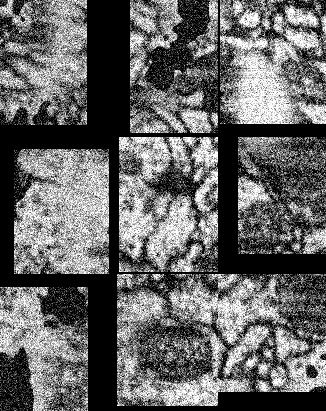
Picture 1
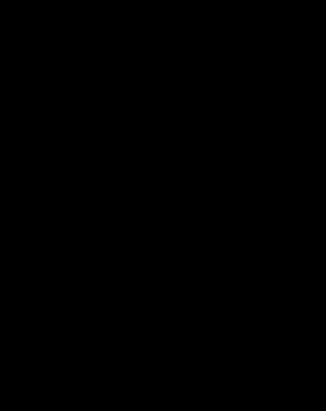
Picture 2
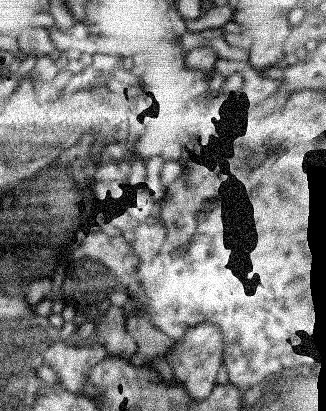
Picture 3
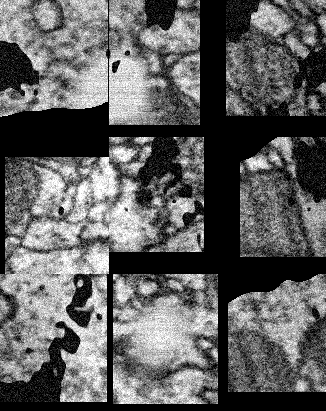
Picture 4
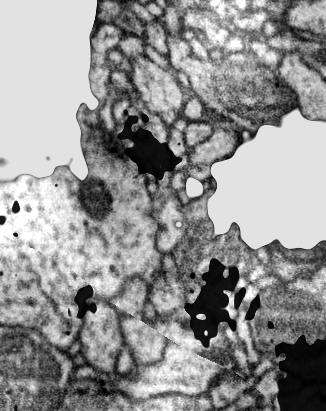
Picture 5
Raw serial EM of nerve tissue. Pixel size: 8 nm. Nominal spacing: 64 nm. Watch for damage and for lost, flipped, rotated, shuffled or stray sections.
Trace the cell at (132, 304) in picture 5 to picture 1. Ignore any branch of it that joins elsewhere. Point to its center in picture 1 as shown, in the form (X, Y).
(171, 240)

